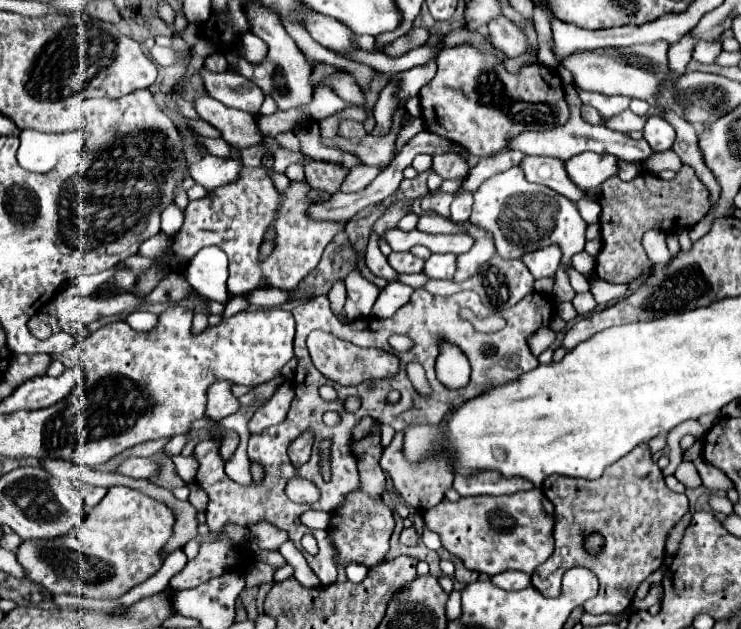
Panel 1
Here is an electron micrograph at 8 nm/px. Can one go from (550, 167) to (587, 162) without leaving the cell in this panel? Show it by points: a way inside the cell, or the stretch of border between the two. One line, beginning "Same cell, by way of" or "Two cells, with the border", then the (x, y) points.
Two cells, with the border (565, 161), (565, 168), (571, 180), (574, 180), (575, 184), (579, 185), (579, 188), (587, 191)

